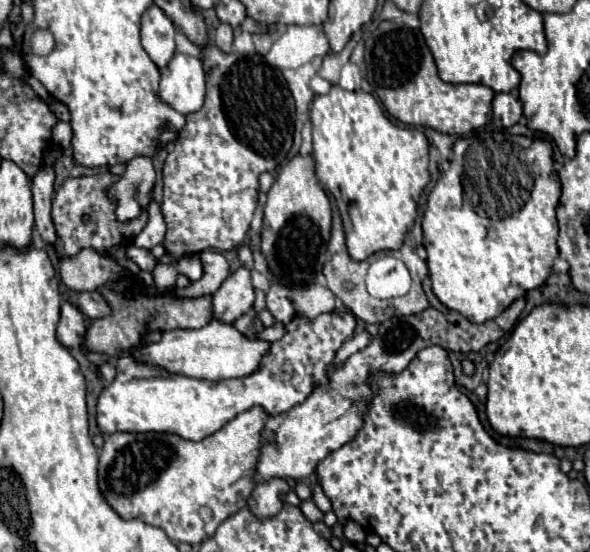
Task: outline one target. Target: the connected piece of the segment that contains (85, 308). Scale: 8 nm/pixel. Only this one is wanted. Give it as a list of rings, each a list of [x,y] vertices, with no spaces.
[[[68,291],[64,295],[66,301],[74,301],[74,305],[80,307],[80,311],[84,315],[88,315],[90,319],[100,319],[100,317],[108,317],[108,313],[112,313],[112,309],[108,309],[108,301],[104,301],[104,297],[100,297],[98,291],[90,291],[90,293],[76,293],[76,291]]]

